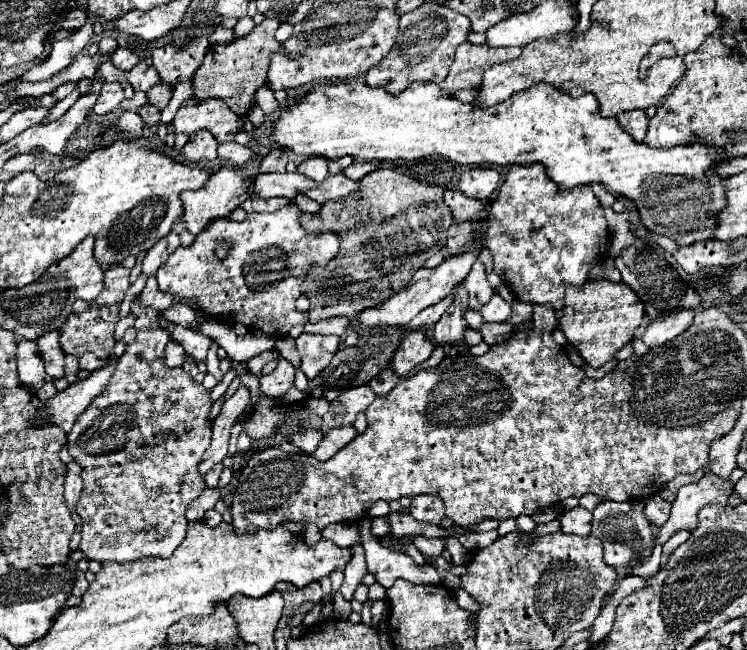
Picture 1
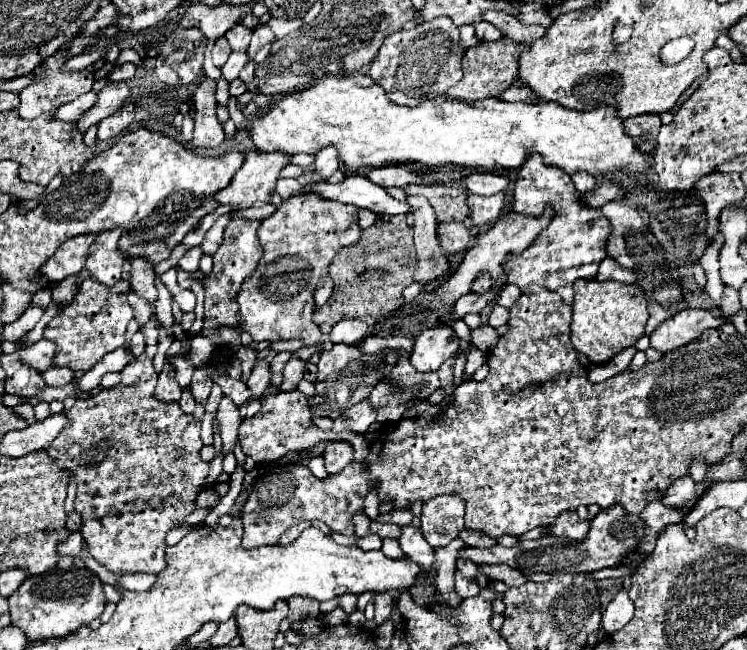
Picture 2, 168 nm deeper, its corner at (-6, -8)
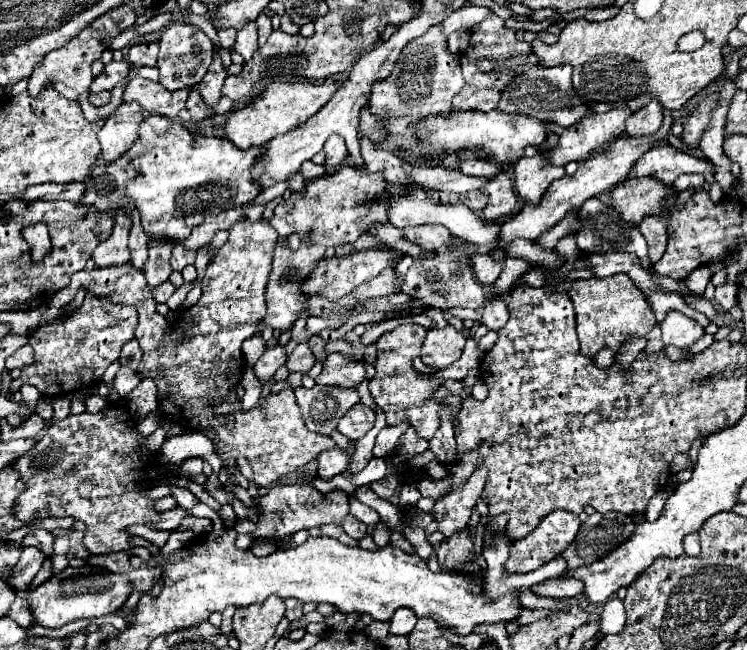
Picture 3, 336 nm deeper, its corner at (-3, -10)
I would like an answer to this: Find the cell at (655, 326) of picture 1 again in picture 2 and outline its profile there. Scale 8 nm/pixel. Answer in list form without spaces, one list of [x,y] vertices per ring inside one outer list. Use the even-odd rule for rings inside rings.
[[[682,310],[672,318],[664,320],[650,336],[650,346],[660,352],[670,352],[702,336],[708,328],[720,328],[730,322],[730,316],[716,316],[708,310]]]

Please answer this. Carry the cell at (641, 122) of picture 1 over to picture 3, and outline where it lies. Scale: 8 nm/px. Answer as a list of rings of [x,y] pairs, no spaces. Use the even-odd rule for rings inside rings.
[[[657,100],[631,114],[625,122],[625,136],[653,136],[663,122],[663,110]]]

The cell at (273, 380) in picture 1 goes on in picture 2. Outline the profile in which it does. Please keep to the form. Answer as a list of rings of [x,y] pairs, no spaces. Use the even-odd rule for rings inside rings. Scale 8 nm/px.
[[[292,356],[284,368],[284,382],[280,386],[282,392],[288,392],[288,390],[294,390],[296,384],[302,380],[304,376],[304,368],[306,368],[306,362],[300,360],[298,356]]]

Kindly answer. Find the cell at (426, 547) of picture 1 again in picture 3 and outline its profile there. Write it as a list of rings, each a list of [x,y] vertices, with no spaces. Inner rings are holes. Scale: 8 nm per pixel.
[[[595,512],[579,528],[575,540],[559,554],[567,562],[567,570],[589,566],[617,546],[625,544],[635,532],[631,516],[621,512]]]

